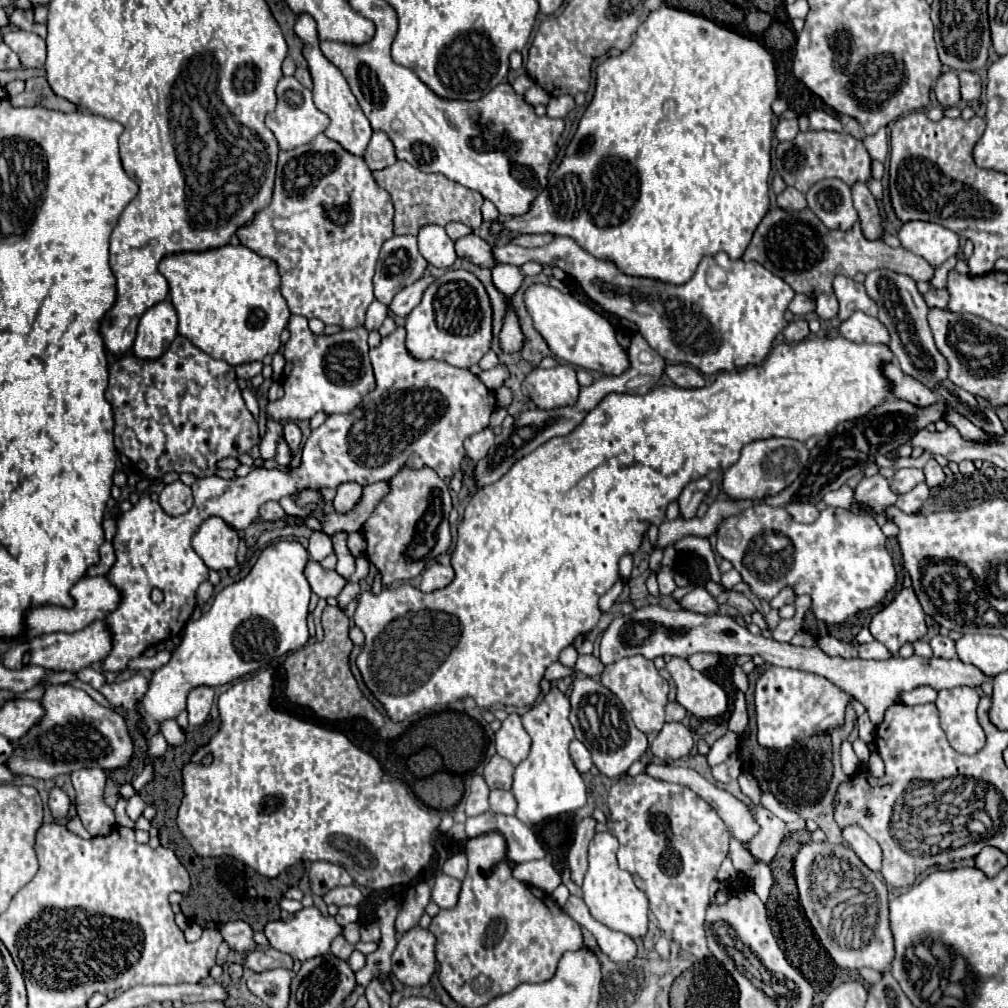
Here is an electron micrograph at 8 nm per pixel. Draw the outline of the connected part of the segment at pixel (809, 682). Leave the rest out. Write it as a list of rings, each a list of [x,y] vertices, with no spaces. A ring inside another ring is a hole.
[[[770,666],[758,678],[754,692],[756,724],[758,724],[758,742],[766,748],[780,750],[790,748],[792,744],[804,740],[812,734],[828,732],[838,726],[844,718],[844,706],[848,704],[850,694],[844,694],[838,686],[822,676],[814,676],[800,670]]]

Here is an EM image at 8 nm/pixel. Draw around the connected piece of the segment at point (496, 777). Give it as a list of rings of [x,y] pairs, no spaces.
[[[494,754],[490,758],[490,762],[484,766],[484,780],[490,788],[506,788],[510,790],[512,786],[512,774],[514,774],[514,766],[510,764],[510,760]]]

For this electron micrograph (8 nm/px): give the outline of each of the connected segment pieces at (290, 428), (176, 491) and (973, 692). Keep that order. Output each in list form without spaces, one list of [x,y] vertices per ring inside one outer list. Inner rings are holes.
[[[288,422],[288,424],[284,424],[284,436],[286,436],[286,442],[288,442],[292,454],[294,454],[300,444],[300,428],[294,422]]]
[[[180,480],[172,482],[164,486],[158,502],[168,516],[182,516],[192,508],[192,490]]]
[[[958,686],[938,692],[938,712],[942,730],[950,746],[960,754],[976,754],[984,748],[986,736],[976,718],[980,694],[976,688]]]

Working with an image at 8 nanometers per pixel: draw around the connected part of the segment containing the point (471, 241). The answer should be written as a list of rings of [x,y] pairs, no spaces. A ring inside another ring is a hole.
[[[470,234],[470,236],[456,240],[456,254],[460,258],[470,260],[472,264],[476,264],[480,268],[488,268],[488,270],[492,270],[494,266],[500,264],[492,252],[492,246],[476,234]]]

